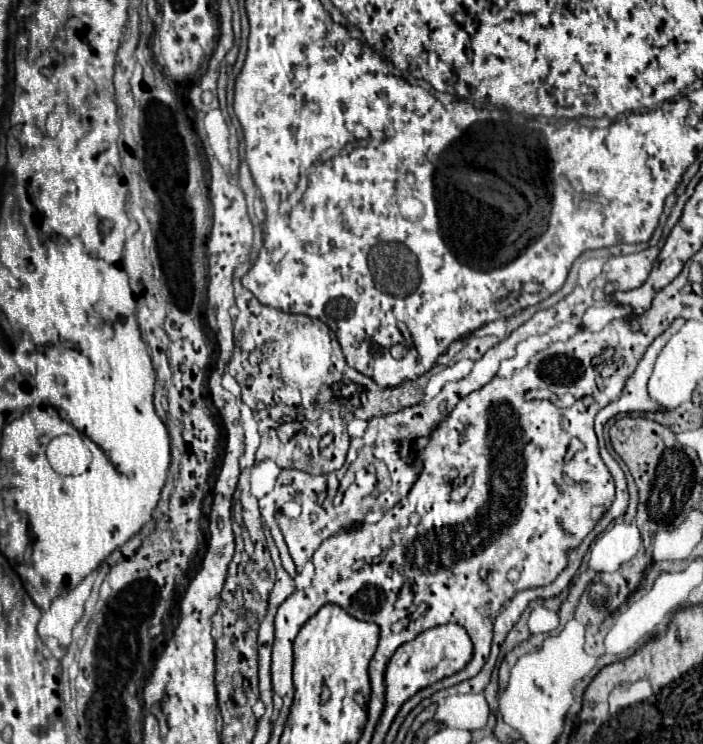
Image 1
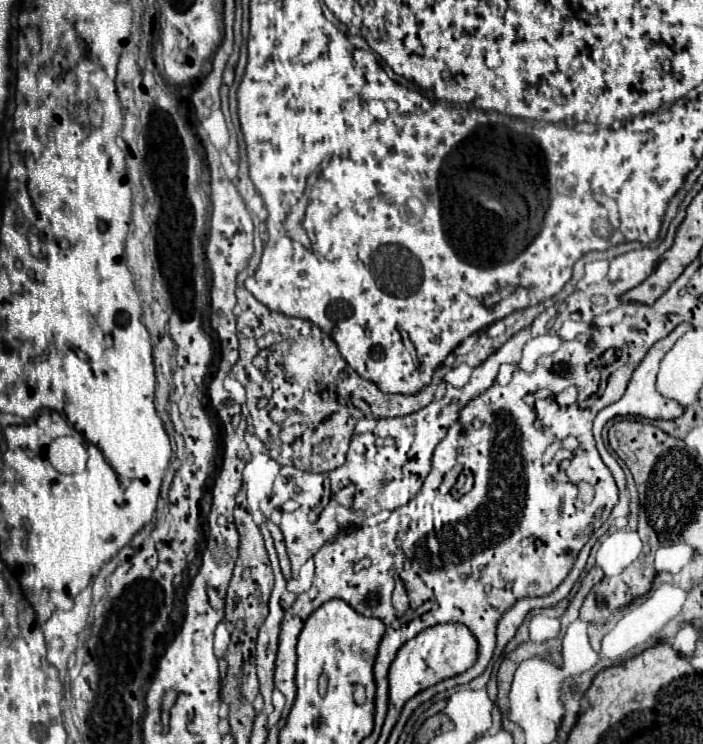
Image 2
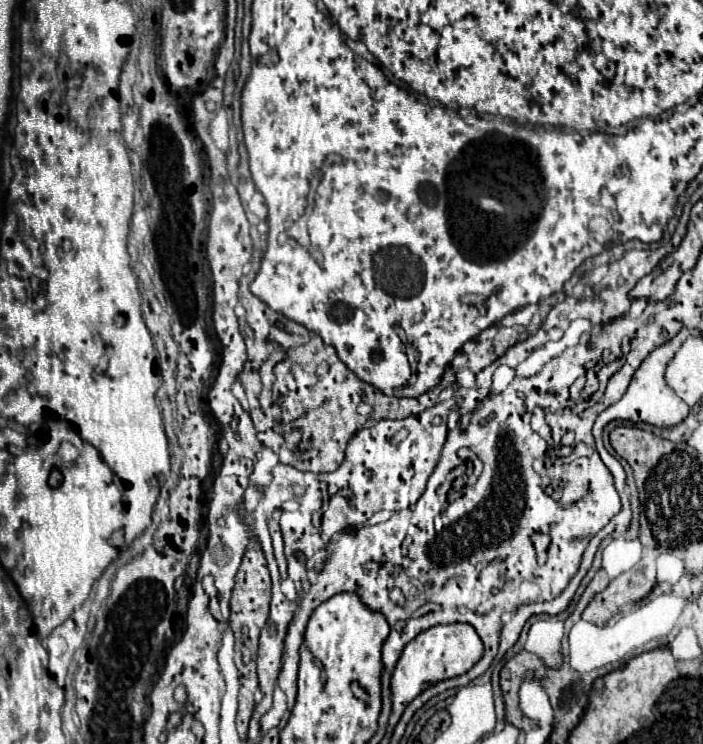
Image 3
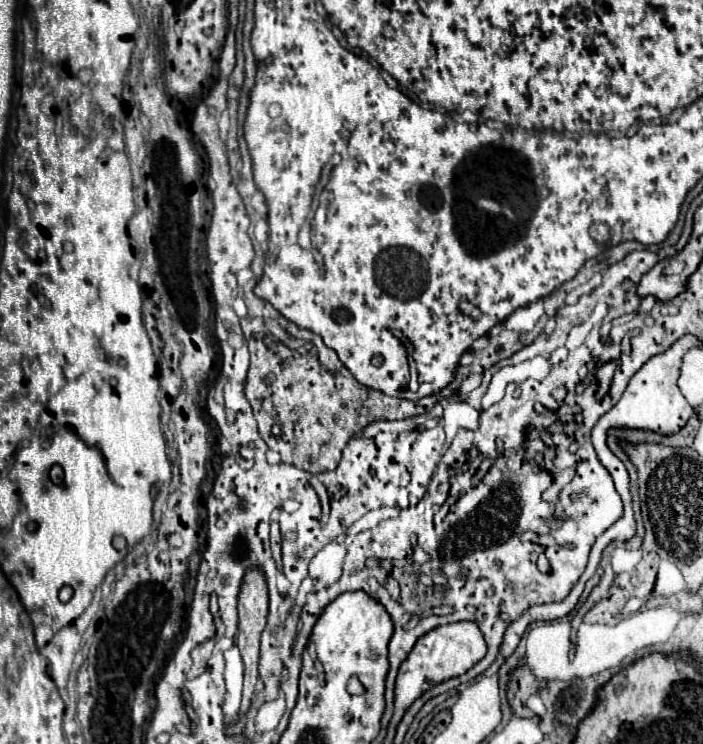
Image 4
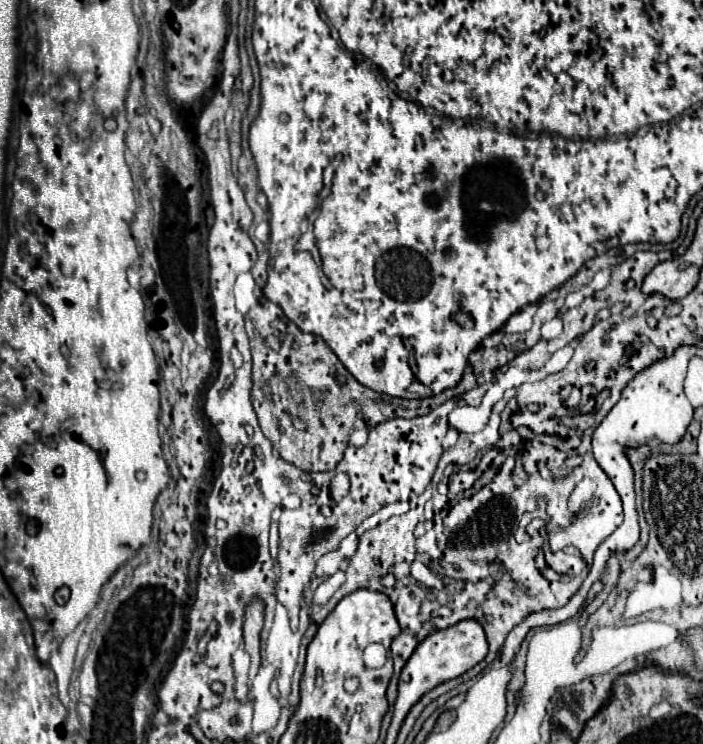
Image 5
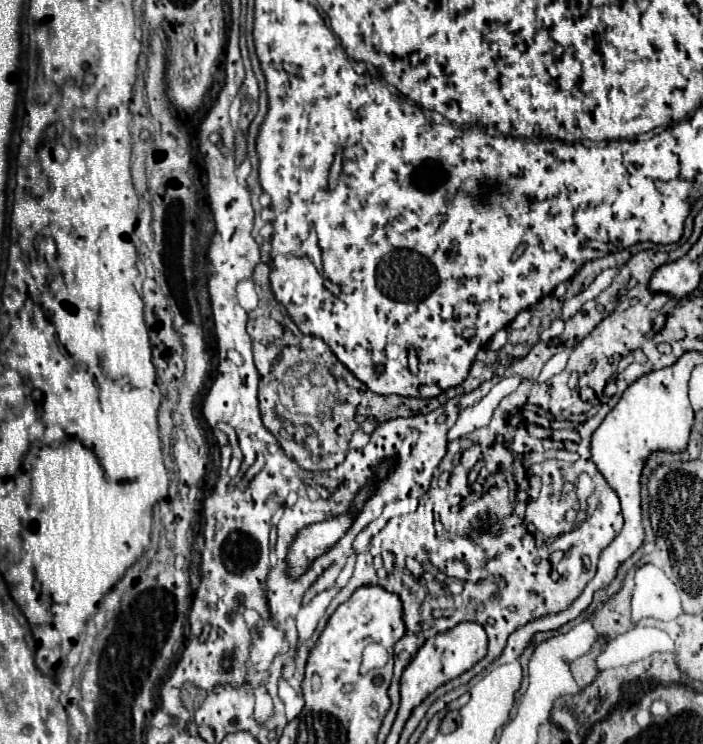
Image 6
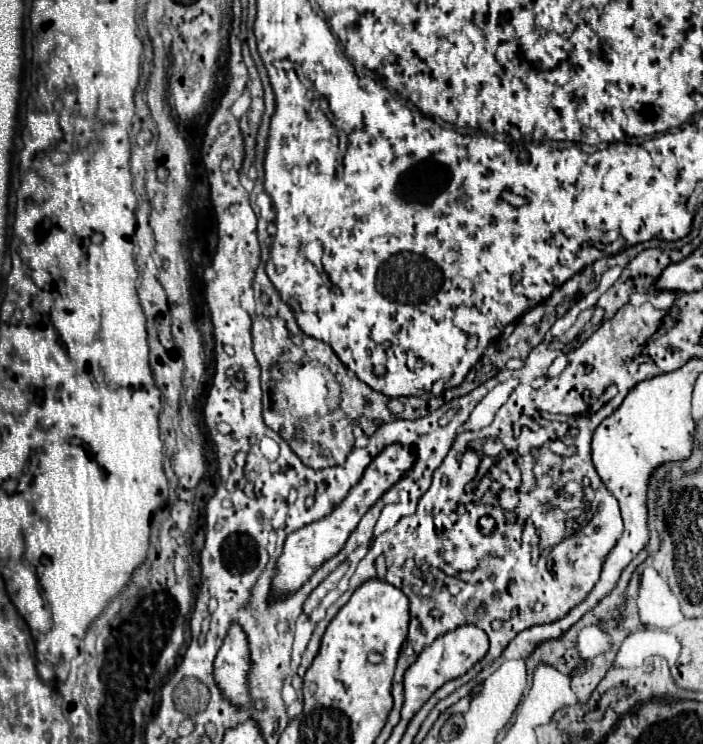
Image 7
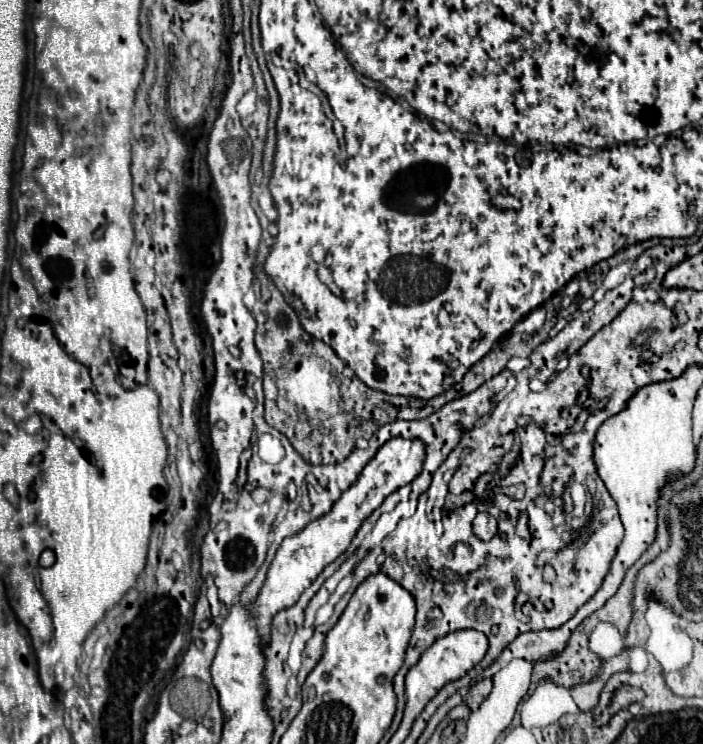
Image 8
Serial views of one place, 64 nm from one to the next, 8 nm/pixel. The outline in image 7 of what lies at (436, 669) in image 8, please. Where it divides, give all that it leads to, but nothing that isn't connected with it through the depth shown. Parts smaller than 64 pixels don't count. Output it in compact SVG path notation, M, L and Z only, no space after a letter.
M472 624L458 626L456 630L446 632L444 636L438 636L430 646L426 646L416 662L406 670L404 674L404 706L402 706L402 718L396 726L406 726L408 720L420 710L420 706L448 680L454 680L462 674L466 674L476 662L484 658L488 652L488 636L484 630Z

